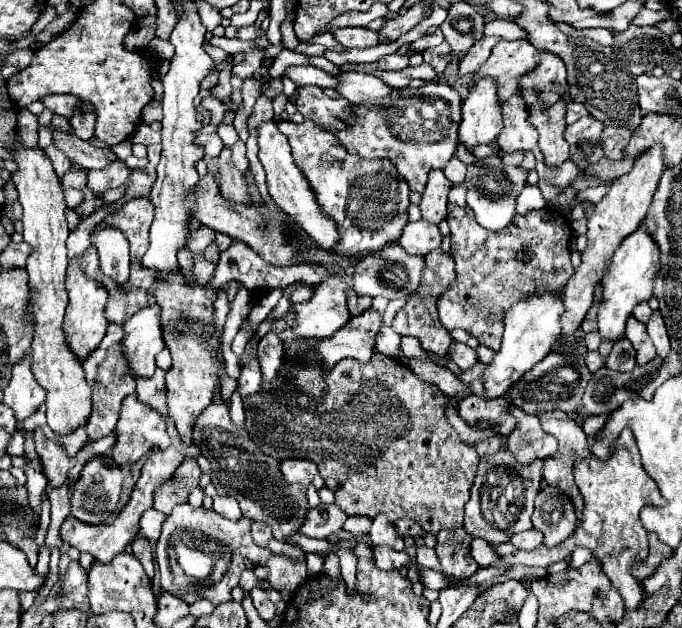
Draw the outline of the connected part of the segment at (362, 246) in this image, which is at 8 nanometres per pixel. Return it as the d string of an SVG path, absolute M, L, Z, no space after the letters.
M281 120L277 122L277 128L289 138L295 164L311 184L321 210L339 226L339 244L335 244L335 250L331 252L347 258L365 256L399 240L399 234L407 224L409 186L399 178L389 160L365 160L353 156L345 152L333 134L327 134L309 120L301 124Z

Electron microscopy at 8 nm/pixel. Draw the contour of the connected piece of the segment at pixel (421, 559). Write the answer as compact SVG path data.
M417 546L417 562L425 568L431 568L431 570L441 570L441 564L439 564L439 558L435 554L433 548L427 548L427 546Z

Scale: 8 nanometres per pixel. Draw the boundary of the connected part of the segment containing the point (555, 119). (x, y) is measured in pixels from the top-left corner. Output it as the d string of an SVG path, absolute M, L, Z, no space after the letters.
M559 100L551 108L541 108L539 102L533 104L529 122L539 132L539 150L543 152L545 164L549 168L561 166L569 156L569 144L563 138L565 132L565 102Z

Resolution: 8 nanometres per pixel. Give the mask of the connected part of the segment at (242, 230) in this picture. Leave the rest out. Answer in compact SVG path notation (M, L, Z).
M207 174L205 178L199 180L199 186L195 186L195 210L191 210L191 216L197 218L203 226L215 230L215 232L223 232L235 240L241 240L243 244L247 244L251 250L255 250L265 262L275 264L275 266L289 266L295 264L295 256L288 242L290 239L286 227L283 234L283 220L285 214L279 208L243 208L243 206L231 206L221 194L219 194L219 184L217 180Z

